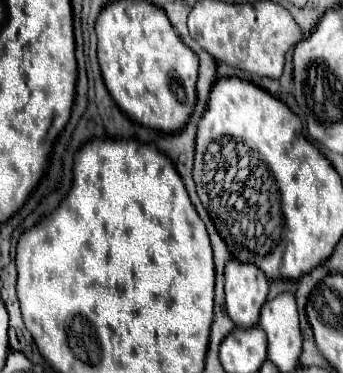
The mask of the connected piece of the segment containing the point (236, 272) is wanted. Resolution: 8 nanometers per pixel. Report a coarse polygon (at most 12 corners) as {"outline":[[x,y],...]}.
{"outline":[[254,263],[226,267],[226,311],[254,327],[268,279]]}

